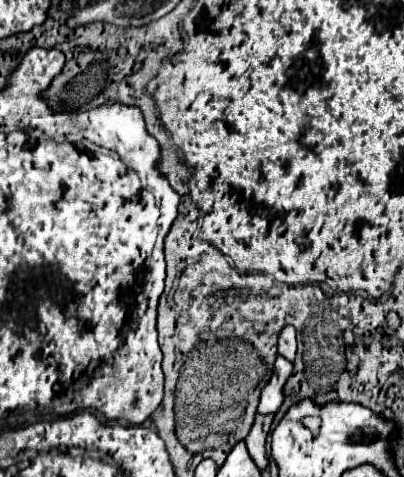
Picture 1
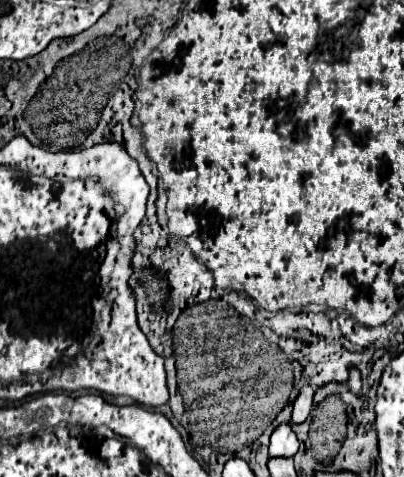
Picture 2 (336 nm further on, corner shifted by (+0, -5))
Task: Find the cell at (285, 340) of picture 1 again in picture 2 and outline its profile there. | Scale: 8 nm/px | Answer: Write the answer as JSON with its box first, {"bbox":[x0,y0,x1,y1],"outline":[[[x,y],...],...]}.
{"bbox":[292,386,314,424],"outline":[[[304,386],[302,392],[298,394],[298,398],[294,400],[294,412],[292,412],[292,422],[294,424],[302,424],[308,420],[310,412],[312,412],[312,400],[314,400],[314,390],[310,386]]]}

